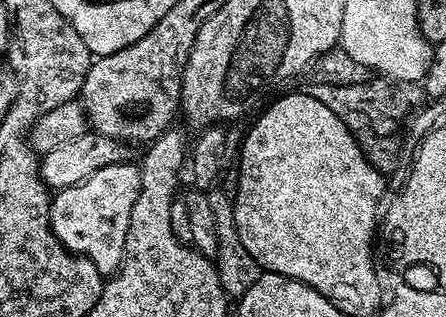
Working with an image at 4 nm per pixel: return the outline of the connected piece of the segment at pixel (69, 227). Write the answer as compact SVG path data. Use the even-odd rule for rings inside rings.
M126 161L107 165L107 169L91 173L91 177L87 177L79 185L60 188L52 196L49 204L49 228L68 251L80 255L83 259L90 259L102 277L112 277L117 274L125 256L127 225L131 225L131 209L135 209L135 197L139 197L140 188L141 169L136 162Z

